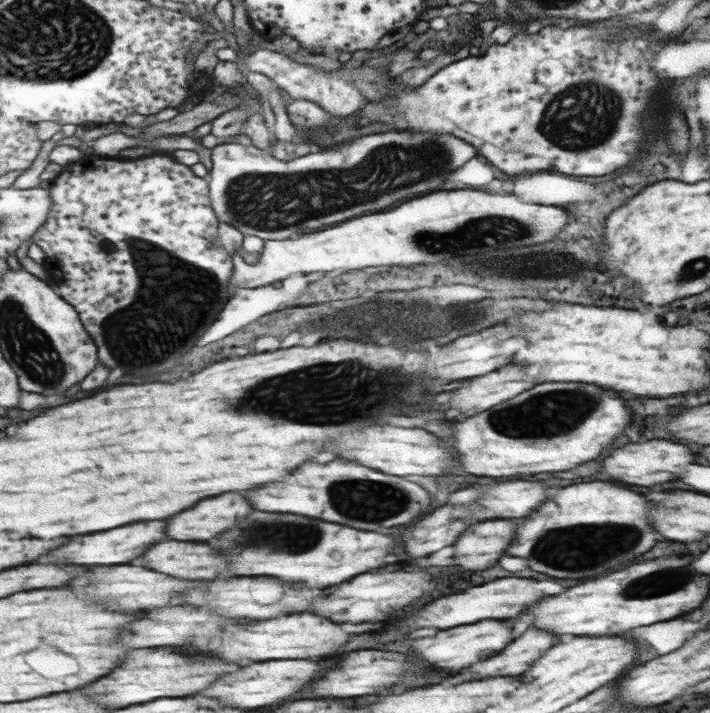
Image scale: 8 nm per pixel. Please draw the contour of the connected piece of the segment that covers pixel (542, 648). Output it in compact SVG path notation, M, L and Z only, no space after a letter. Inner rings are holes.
M530 628L512 644L508 644L498 656L492 656L484 662L472 664L472 680L482 680L490 676L518 676L530 668L548 648L560 642L560 636L546 630Z

